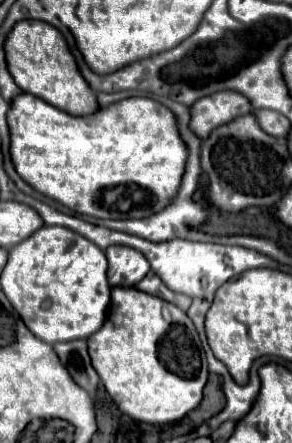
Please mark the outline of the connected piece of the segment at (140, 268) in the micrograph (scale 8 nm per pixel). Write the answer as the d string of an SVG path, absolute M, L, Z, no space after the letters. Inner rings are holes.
M111 245L105 249L109 261L109 285L111 287L133 287L149 273L149 261L145 255L133 247Z

